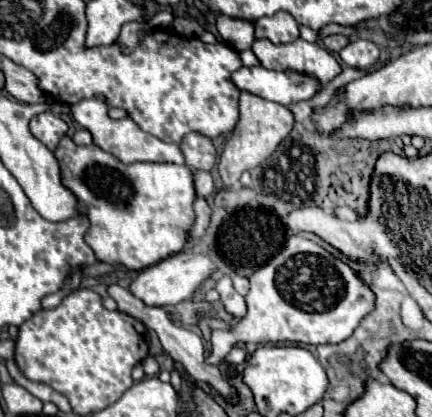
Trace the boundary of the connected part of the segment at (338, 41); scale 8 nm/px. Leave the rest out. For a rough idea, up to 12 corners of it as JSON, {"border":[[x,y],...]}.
{"border":[[342,34],[324,38],[324,46],[339,53],[350,39]]}

